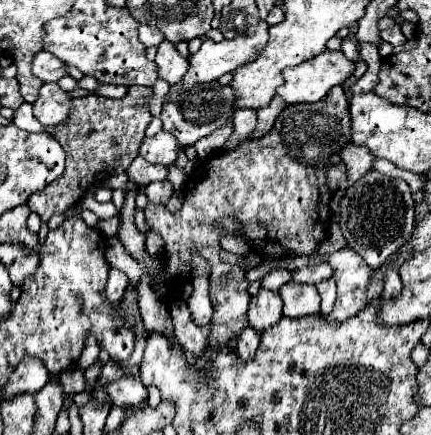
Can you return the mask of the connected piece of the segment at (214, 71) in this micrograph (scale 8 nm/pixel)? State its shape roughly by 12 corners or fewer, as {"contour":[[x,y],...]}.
{"contour":[[264,20],[244,34],[204,40],[188,58],[180,92],[256,60],[268,42]]}

